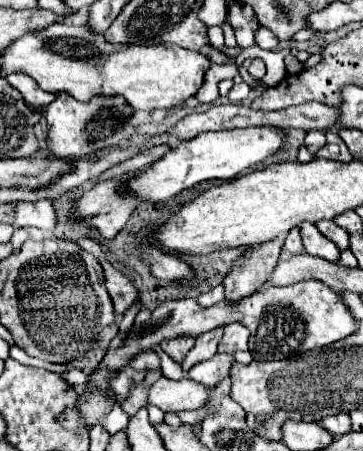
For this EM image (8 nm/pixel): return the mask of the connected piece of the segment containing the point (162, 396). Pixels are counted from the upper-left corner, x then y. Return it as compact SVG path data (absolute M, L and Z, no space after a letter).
M161 377L149 391L149 403L163 411L189 411L201 409L209 401L209 387L185 377L181 381L171 381Z

